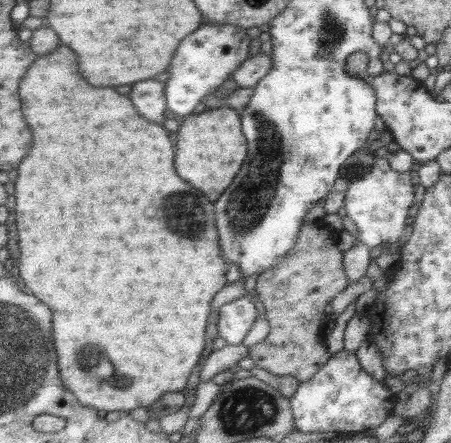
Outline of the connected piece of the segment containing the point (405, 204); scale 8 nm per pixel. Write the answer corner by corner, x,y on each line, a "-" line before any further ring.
378,157
369,173
353,181
349,193
346,193
346,213
358,228
359,241
370,249
382,246
382,243
398,242
412,205
414,187
410,181
410,171
392,170
388,157

